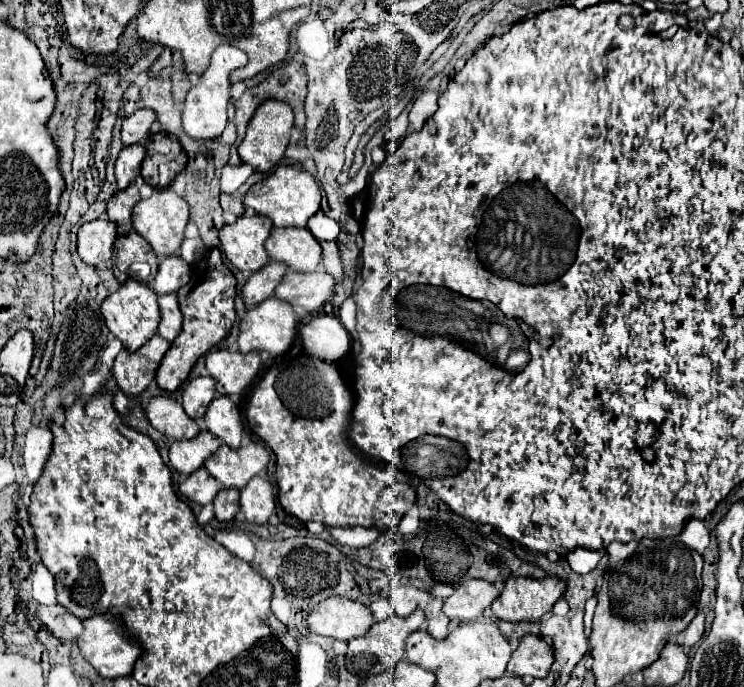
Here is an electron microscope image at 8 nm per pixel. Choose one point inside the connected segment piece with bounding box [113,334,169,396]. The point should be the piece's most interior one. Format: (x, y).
(133, 371)

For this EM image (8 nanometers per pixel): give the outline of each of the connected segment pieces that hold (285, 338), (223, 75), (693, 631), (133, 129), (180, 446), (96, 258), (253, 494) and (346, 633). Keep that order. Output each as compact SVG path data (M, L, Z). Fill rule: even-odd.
M267 298L263 300L259 306L251 308L245 312L245 316L239 322L239 352L247 354L247 352L269 352L271 356L279 356L285 350L289 350L289 346L293 344L297 334L297 314L291 308L291 304L277 300L277 298Z
M223 44L219 46L213 56L211 56L211 64L209 68L203 72L203 76L199 78L199 82L189 90L187 100L185 100L185 108L183 108L183 128L189 136L197 138L197 140L209 140L209 138L219 138L221 132L227 126L227 104L231 100L231 82L229 82L229 74L233 70L237 70L239 66L247 64L247 56L243 50Z
M697 612L697 616L691 620L691 624L677 634L677 642L685 648L695 646L703 638L703 630L705 630L705 616L703 616L703 612Z
M137 110L125 118L121 128L121 140L125 146L141 144L149 136L149 126L155 122L153 110Z
M203 430L199 436L195 436L193 440L181 440L181 442L173 442L169 448L169 460L171 466L185 474L191 476L195 470L199 470L205 460L215 454L215 450L221 446L223 442L213 436L211 432Z
M93 220L79 228L79 240L77 240L77 252L81 260L89 266L101 266L111 260L113 242L117 238L115 224L111 220Z
M255 476L241 490L241 510L245 518L253 524L267 524L269 516L275 512L275 492L269 480Z
M327 598L319 602L307 618L309 630L335 640L351 640L365 636L373 626L371 610L347 598Z

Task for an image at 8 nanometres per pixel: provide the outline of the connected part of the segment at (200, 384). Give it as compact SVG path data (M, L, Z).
M195 378L189 380L183 390L183 410L193 418L203 418L211 400L215 398L215 380L213 378Z

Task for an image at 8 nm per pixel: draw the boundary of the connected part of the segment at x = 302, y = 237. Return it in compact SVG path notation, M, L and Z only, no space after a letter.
M273 228L265 250L271 260L283 262L295 272L313 272L321 264L321 246L307 228Z

